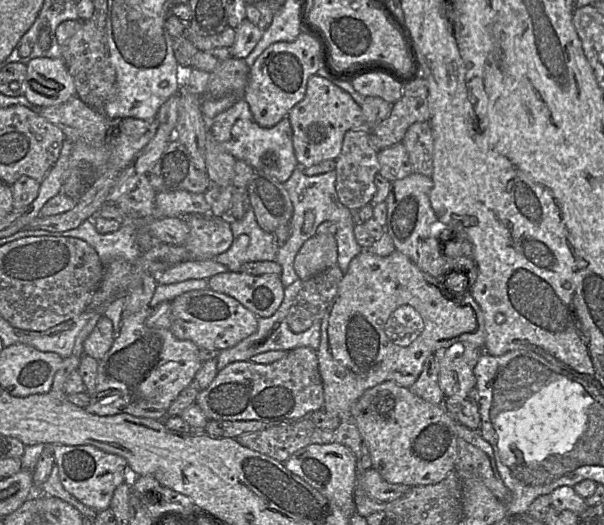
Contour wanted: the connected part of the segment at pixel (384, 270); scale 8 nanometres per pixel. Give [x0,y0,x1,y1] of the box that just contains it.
[316,249,486,420]

